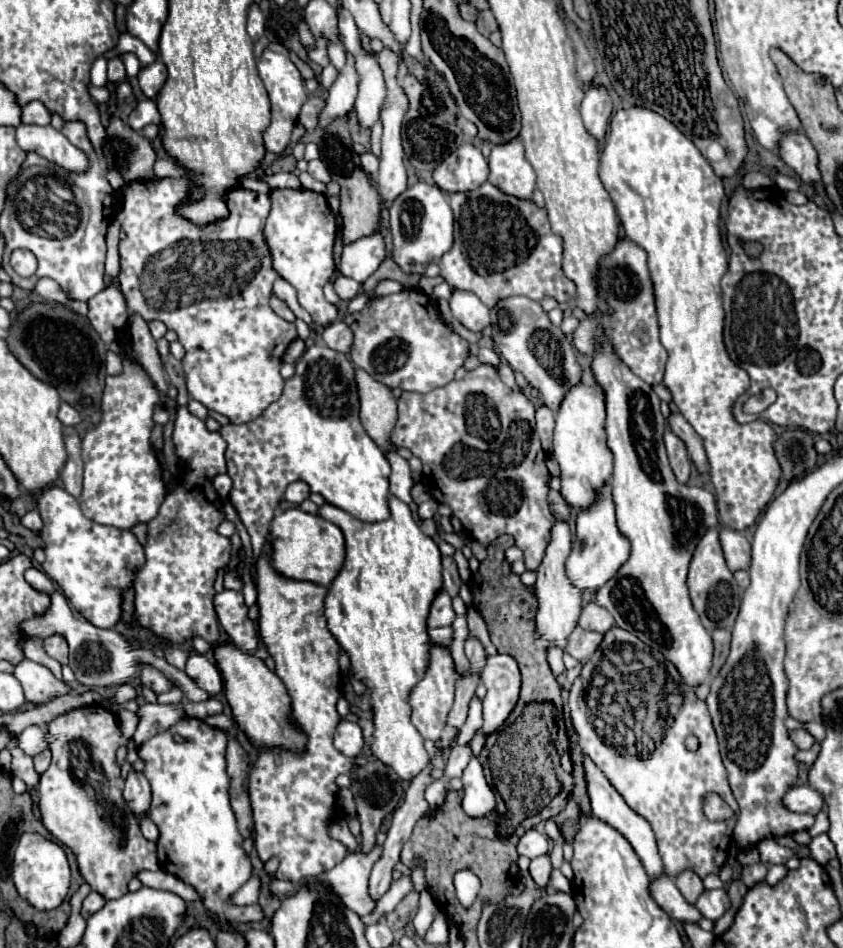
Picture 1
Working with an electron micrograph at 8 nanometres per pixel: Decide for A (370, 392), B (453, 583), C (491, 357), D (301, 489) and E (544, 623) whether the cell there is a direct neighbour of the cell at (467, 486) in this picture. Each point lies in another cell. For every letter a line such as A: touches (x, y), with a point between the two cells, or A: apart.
A: touches (394, 422)
B: apart
C: touches (490, 364)
D: apart
E: touches (545, 544)

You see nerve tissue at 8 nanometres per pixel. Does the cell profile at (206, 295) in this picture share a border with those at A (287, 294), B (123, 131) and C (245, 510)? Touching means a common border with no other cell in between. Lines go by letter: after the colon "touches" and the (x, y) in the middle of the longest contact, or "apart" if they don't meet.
A: touches (272, 285)
B: touches (141, 181)
C: touches (262, 410)

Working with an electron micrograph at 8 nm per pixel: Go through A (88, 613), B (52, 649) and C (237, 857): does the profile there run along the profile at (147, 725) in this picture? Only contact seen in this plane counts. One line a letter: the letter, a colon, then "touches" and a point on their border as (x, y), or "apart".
A: apart
B: apart
C: touches (162, 732)

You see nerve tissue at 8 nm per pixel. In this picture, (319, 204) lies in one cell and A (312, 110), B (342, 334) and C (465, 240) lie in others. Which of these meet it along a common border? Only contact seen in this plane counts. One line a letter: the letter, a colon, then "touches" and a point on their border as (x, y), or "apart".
A: apart
B: touches (330, 323)
C: apart

